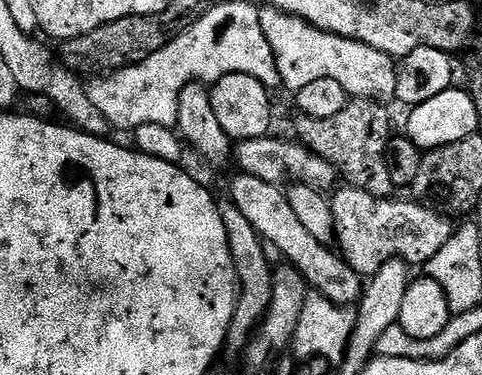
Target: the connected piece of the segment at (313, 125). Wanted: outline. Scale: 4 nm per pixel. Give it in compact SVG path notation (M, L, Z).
M353 98L336 116L327 116L327 120L312 118L303 113L296 115L293 126L297 129L296 141L306 146L312 154L319 155L332 164L334 171L346 178L354 190L371 192L376 198L392 198L395 187L387 173L387 144L391 137L389 114L380 101L371 98Z

